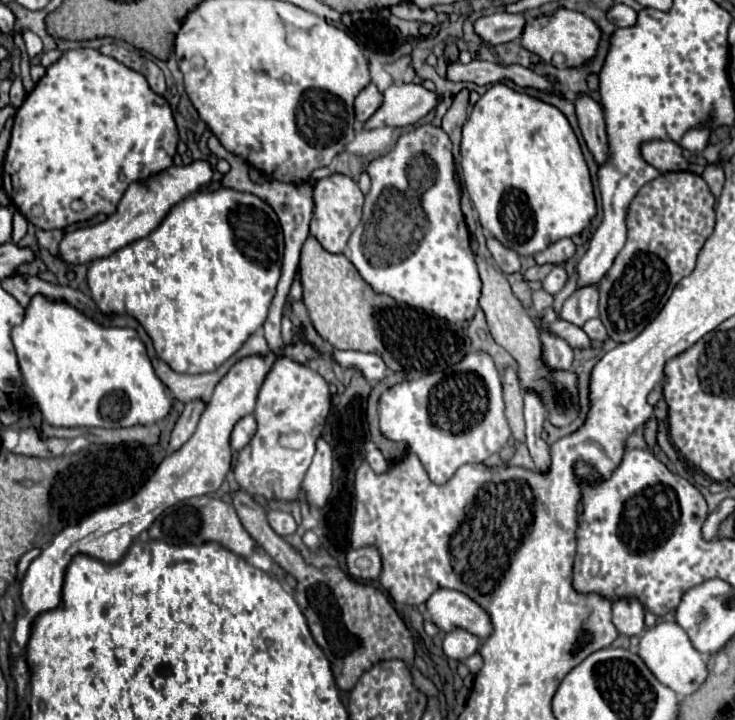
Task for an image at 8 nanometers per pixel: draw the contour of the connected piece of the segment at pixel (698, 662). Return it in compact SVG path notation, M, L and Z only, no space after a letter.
M662 621L662 623L656 623L654 627L646 629L642 639L640 639L638 655L644 659L644 663L656 675L658 681L664 683L666 687L670 687L672 691L676 691L680 697L688 697L694 691L698 691L698 687L708 677L706 661L692 647L686 631L678 623L674 623L674 621Z

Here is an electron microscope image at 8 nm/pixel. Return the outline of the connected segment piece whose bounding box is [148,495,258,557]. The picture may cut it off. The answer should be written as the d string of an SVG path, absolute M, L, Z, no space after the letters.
M192 497L186 501L176 503L174 507L168 507L148 529L150 539L158 539L164 541L168 545L202 545L208 541L216 541L222 547L242 555L242 557L250 557L252 553L256 553L258 543L248 535L248 531L242 527L234 507L230 503L224 503L222 499L216 497Z

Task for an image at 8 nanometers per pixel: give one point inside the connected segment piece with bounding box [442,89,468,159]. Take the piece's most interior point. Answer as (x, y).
(454, 120)

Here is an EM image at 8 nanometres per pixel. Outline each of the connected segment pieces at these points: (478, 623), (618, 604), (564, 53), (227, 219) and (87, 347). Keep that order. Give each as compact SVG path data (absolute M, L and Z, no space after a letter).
M438 589L426 601L426 607L432 621L446 633L460 627L480 639L492 635L492 623L488 619L488 613L474 599L460 591Z
M626 597L626 599L618 599L614 601L612 607L612 621L616 625L616 629L622 635L640 635L644 629L644 605L636 599L636 597Z
M558 9L552 15L542 15L534 19L534 23L532 25L528 23L522 33L522 45L558 69L566 69L566 67L580 69L588 65L590 59L598 55L600 39L602 39L602 31L594 19L568 9Z
M218 189L186 197L148 237L114 251L110 257L96 259L86 281L98 309L134 317L150 335L158 357L174 371L206 373L228 361L266 321L280 277L282 253L282 229L272 207L256 195Z
M36 295L26 309L24 321L12 329L12 341L22 369L22 388L31 402L42 411L44 421L48 421L52 427L120 429L152 425L162 423L172 411L176 399L168 395L168 389L154 373L142 339L130 327L100 327L74 307Z

